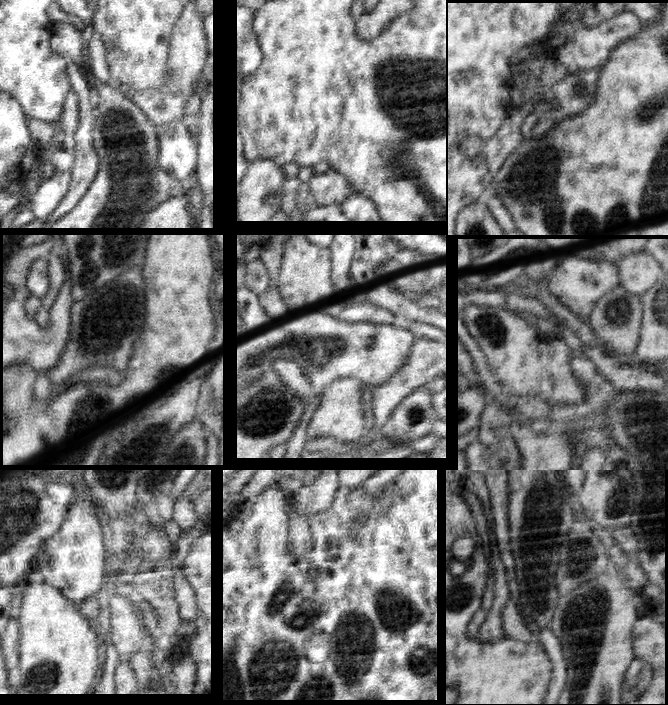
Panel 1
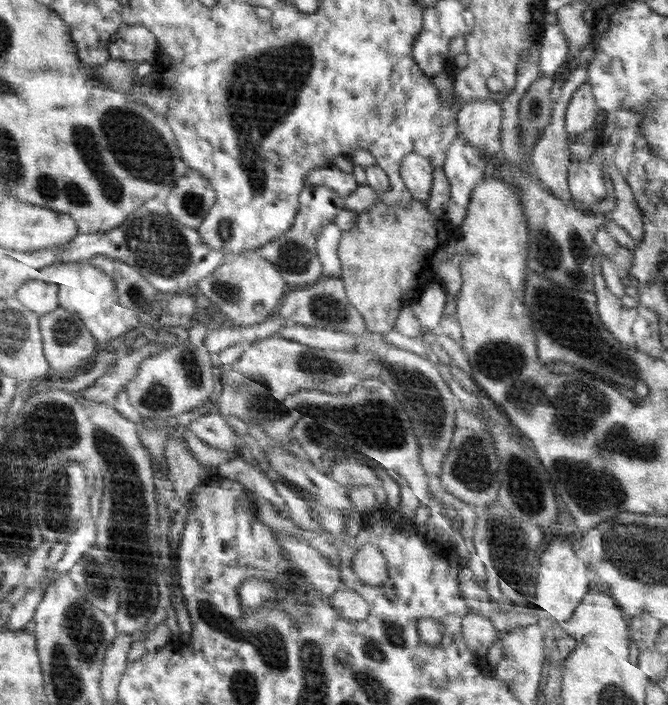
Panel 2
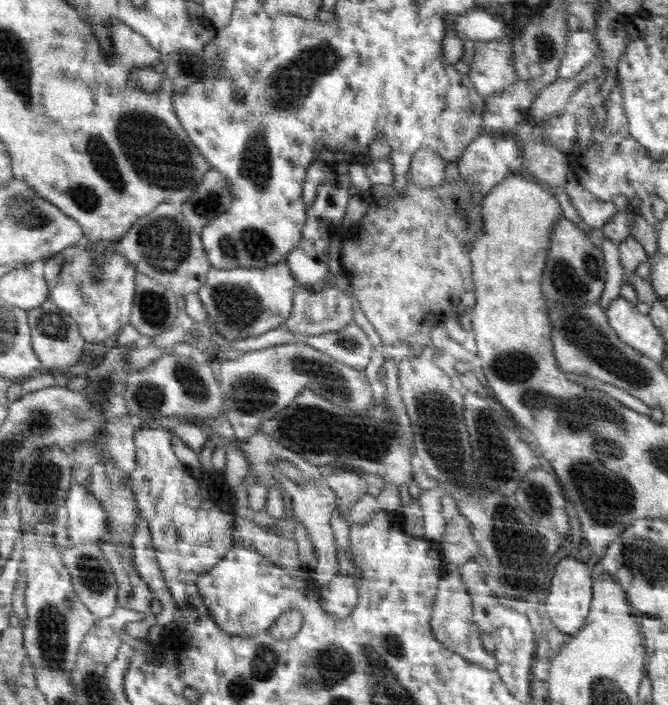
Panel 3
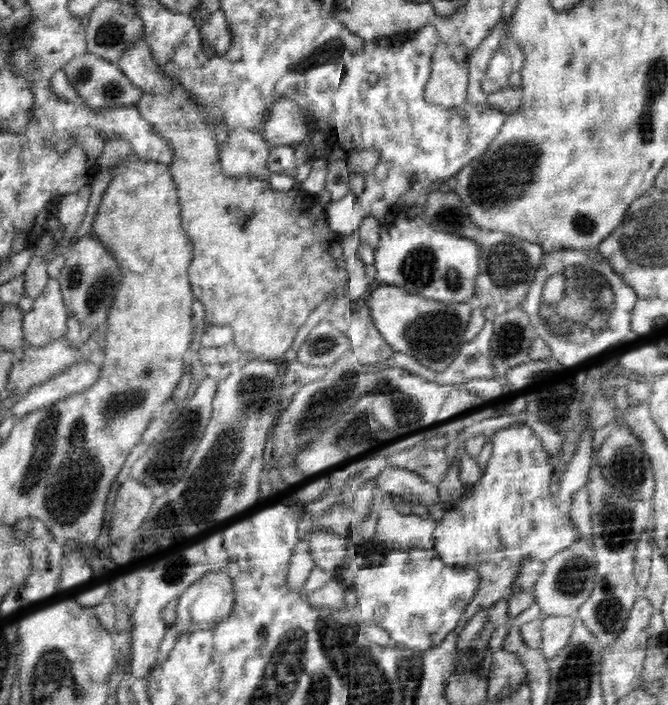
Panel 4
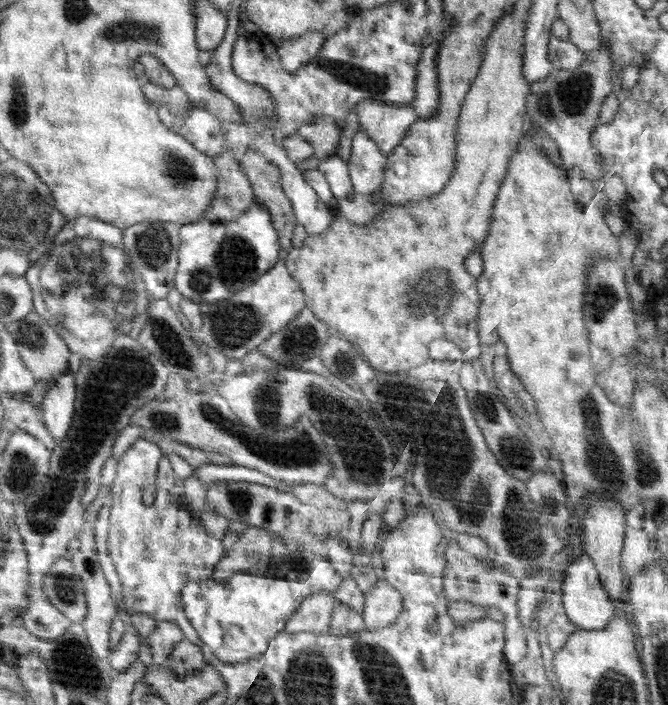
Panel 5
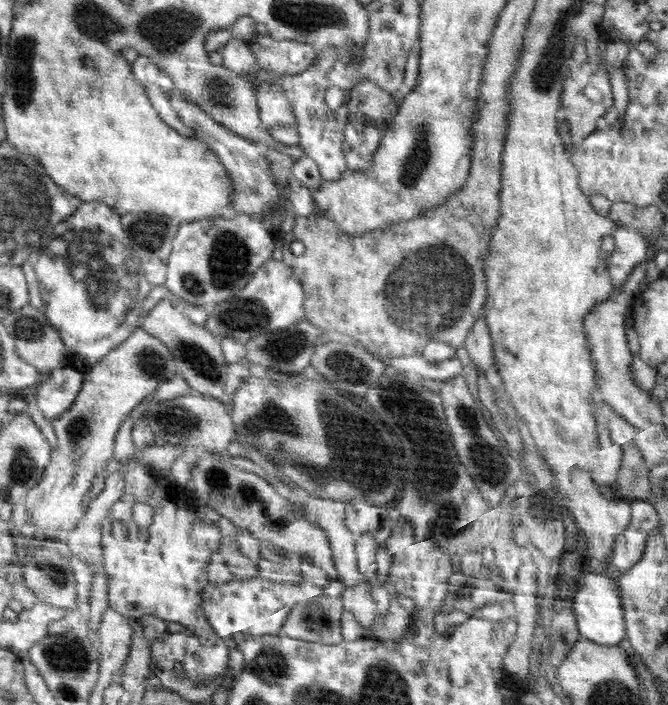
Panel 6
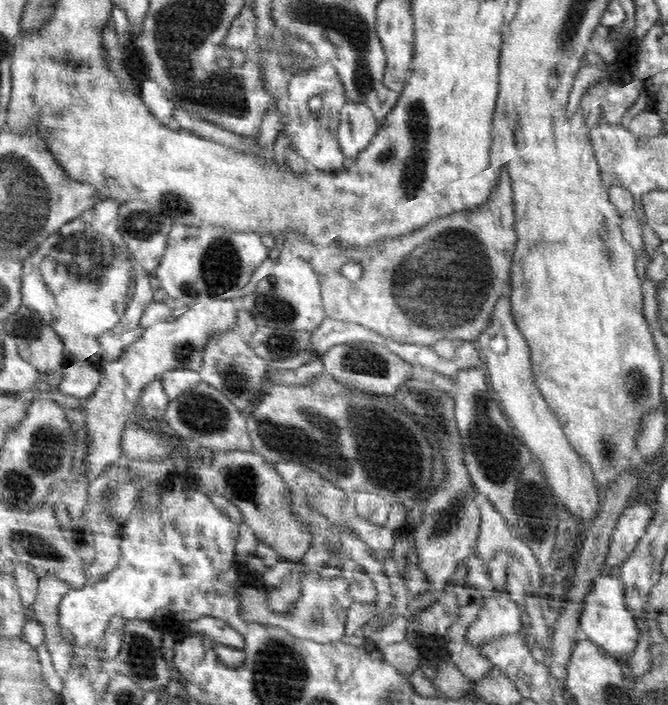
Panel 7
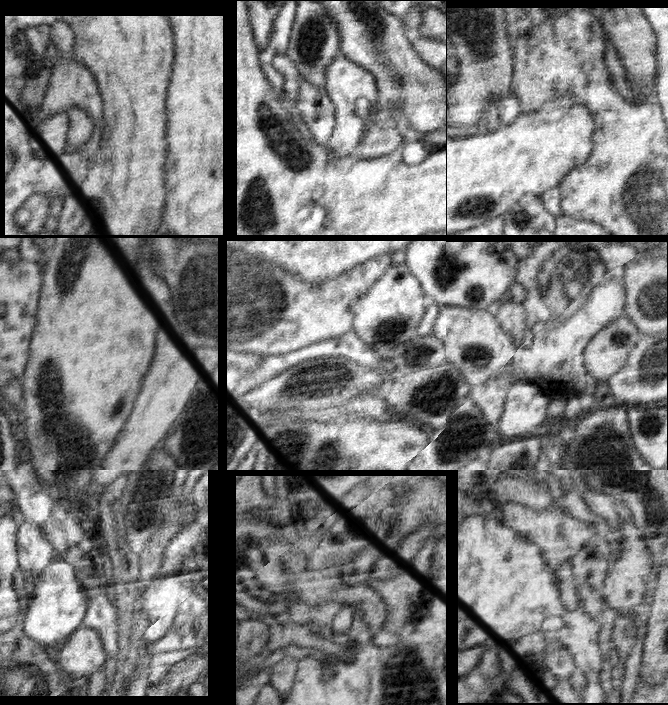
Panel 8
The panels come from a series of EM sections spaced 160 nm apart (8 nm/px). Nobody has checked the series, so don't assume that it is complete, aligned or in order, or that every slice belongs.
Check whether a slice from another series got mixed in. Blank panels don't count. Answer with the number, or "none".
none

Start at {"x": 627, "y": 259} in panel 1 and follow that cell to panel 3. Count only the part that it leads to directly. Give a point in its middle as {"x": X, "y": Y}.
{"x": 20, "y": 288}

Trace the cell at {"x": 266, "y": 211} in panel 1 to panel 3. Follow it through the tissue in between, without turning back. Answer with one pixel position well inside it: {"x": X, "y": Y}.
{"x": 428, "y": 170}

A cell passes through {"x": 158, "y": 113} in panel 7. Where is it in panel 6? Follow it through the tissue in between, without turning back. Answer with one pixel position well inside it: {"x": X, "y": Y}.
{"x": 157, "y": 84}

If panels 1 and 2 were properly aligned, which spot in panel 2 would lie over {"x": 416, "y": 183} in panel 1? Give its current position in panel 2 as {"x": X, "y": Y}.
{"x": 260, "y": 177}

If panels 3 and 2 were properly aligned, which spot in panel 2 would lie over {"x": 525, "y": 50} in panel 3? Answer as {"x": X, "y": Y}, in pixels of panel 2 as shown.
{"x": 515, "y": 43}

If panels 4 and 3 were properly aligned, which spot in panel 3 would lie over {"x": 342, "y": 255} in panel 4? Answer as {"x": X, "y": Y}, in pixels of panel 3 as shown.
{"x": 329, "y": 256}

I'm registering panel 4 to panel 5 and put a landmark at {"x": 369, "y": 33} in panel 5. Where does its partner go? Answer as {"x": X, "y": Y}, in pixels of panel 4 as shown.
{"x": 292, "y": 16}

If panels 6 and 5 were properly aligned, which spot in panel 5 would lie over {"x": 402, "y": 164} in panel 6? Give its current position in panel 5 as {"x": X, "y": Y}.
{"x": 403, "y": 170}

